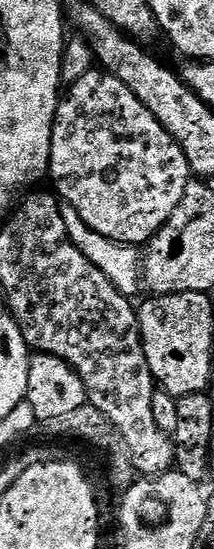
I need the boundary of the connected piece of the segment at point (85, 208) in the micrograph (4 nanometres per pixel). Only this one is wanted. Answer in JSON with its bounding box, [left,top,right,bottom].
[49,69,193,245]

